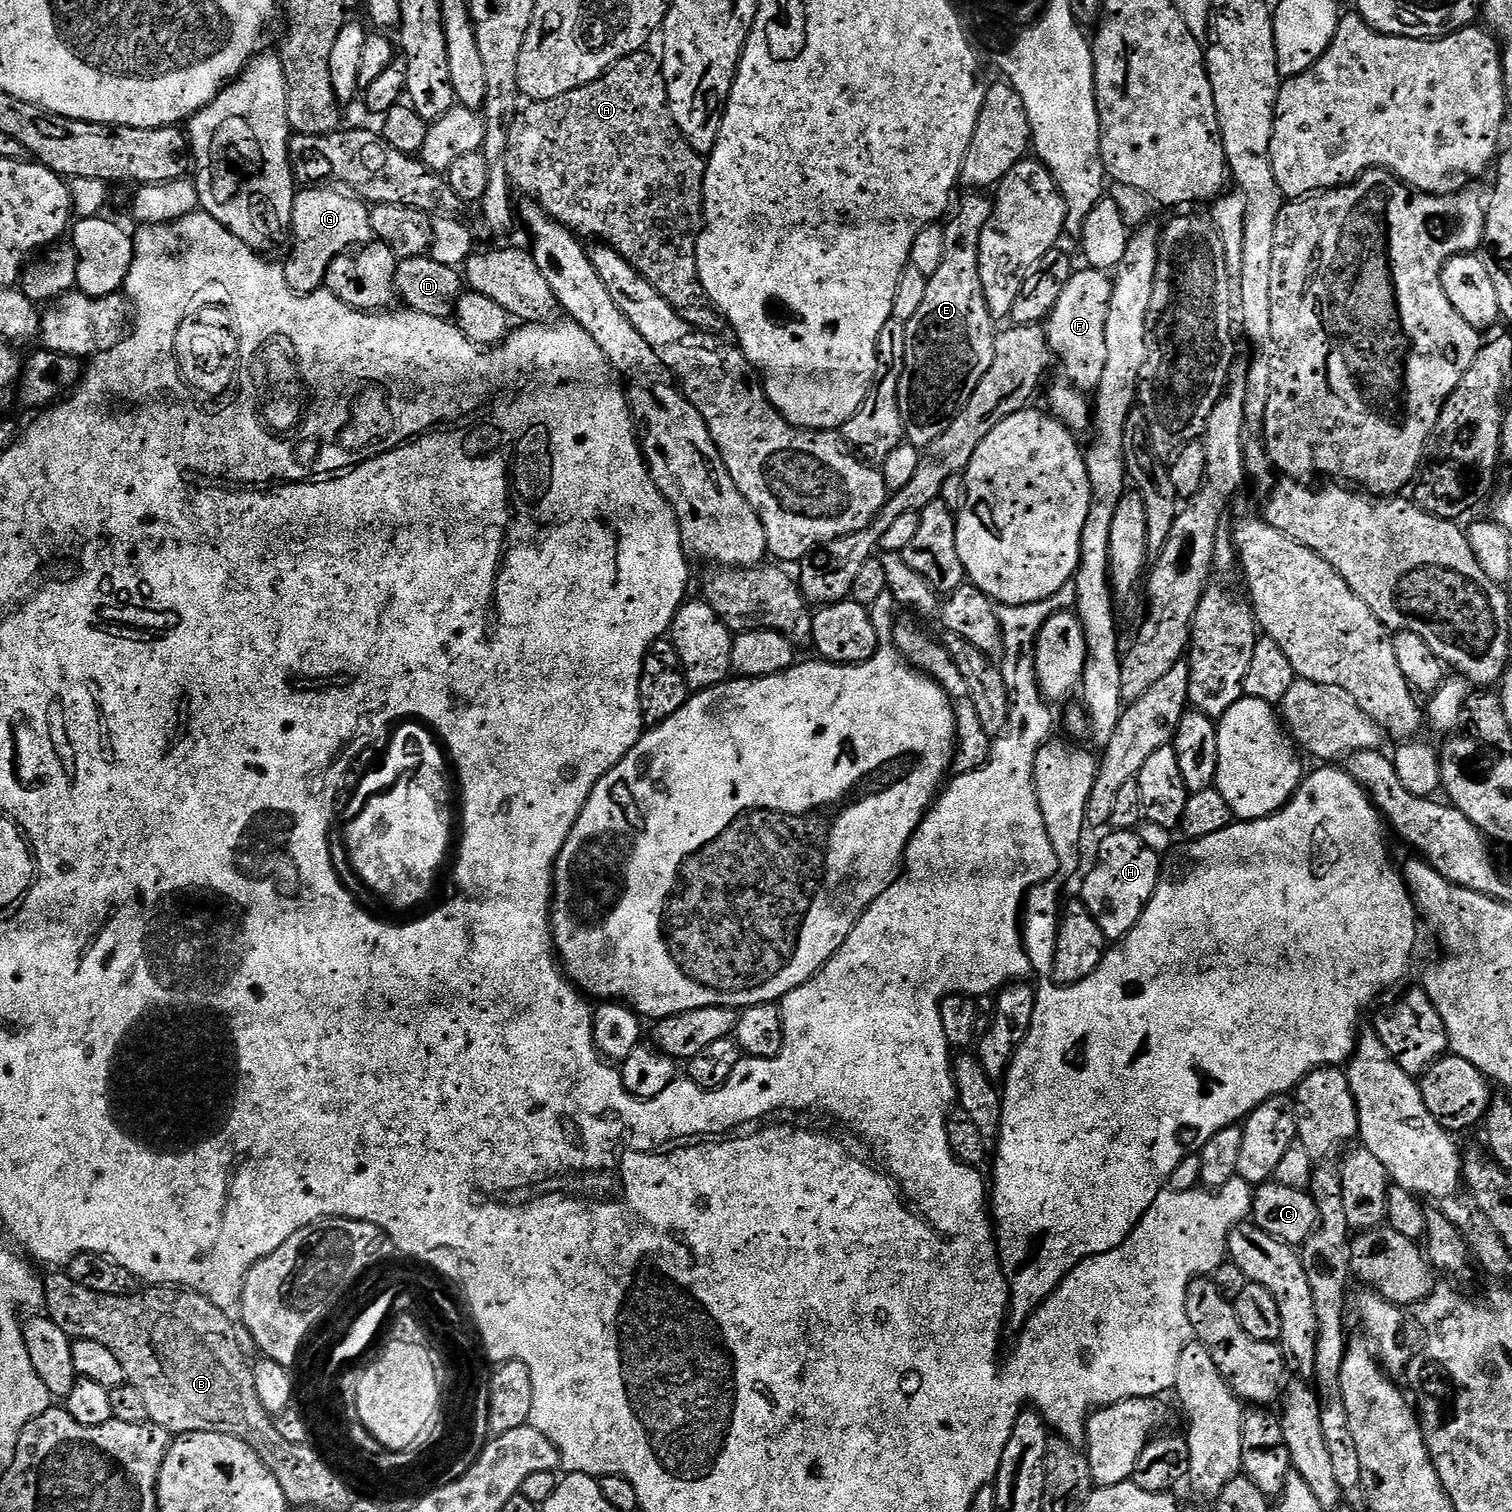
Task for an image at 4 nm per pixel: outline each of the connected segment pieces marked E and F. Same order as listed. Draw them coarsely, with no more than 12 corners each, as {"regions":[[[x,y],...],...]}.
{"regions":[[[964,194],[904,324],[907,443],[926,449],[994,362],[978,274],[993,201]],[[1081,267],[1048,315],[1048,351],[1095,393],[1113,277]]]}

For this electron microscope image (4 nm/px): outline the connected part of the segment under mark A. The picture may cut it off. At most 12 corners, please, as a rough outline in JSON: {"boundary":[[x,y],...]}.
{"boundary":[[651,51],[529,103],[511,187],[700,296],[705,157]]}

